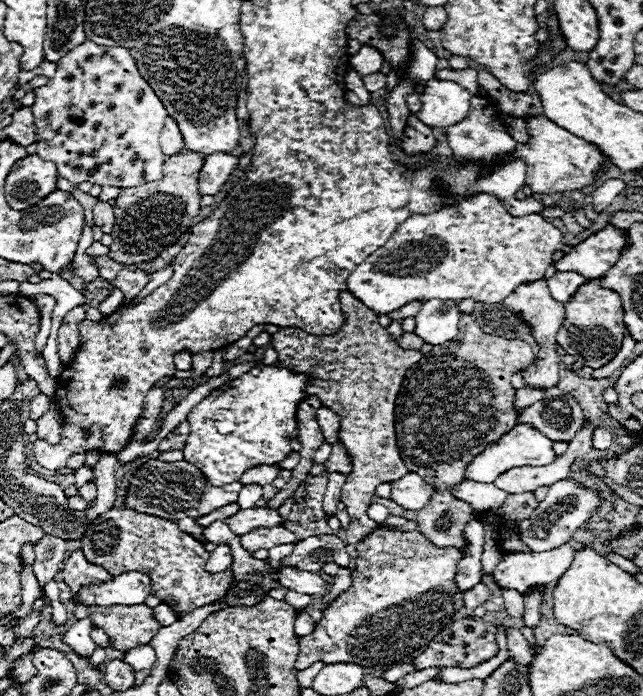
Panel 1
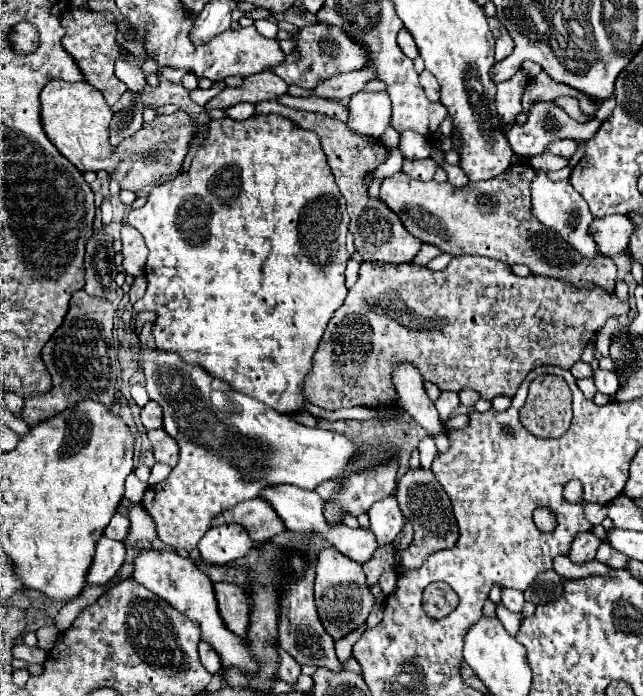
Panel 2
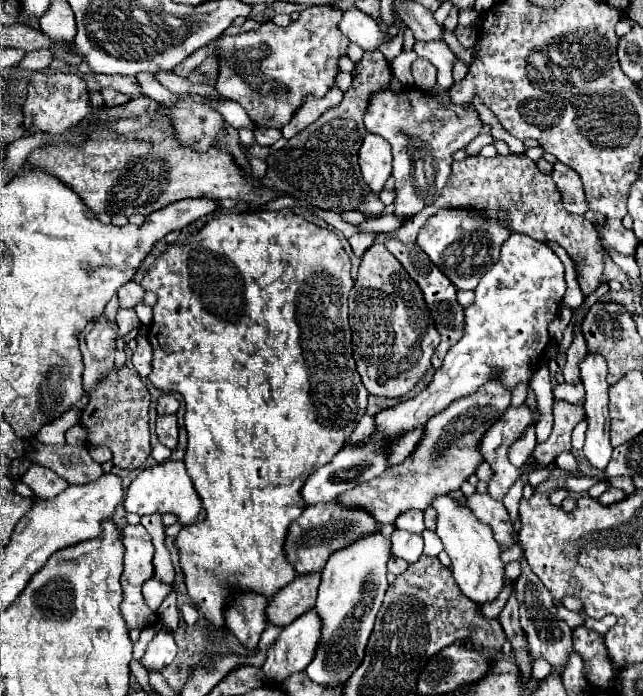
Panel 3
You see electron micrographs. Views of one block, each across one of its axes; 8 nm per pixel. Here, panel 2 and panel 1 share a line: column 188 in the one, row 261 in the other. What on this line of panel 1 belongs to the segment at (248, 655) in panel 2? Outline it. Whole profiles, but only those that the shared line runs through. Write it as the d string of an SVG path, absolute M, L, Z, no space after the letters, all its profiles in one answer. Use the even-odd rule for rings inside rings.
M606 226L604 230L592 234L590 238L574 246L564 258L560 258L556 270L576 272L584 278L602 278L608 268L612 268L620 260L626 236L626 230Z

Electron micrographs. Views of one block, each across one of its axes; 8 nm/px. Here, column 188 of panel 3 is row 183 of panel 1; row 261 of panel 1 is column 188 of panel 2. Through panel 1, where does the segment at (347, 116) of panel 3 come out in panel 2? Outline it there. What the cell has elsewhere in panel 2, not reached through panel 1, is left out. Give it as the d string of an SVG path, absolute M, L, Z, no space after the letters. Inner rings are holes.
M50 80L40 92L40 104L44 130L62 156L66 156L80 172L106 170L124 190L130 192L138 192L166 176L176 176L188 154L188 144L198 130L198 124L180 110L170 116L156 116L152 122L144 122L134 136L112 148L108 126L114 110L106 104L102 92L88 82Z

